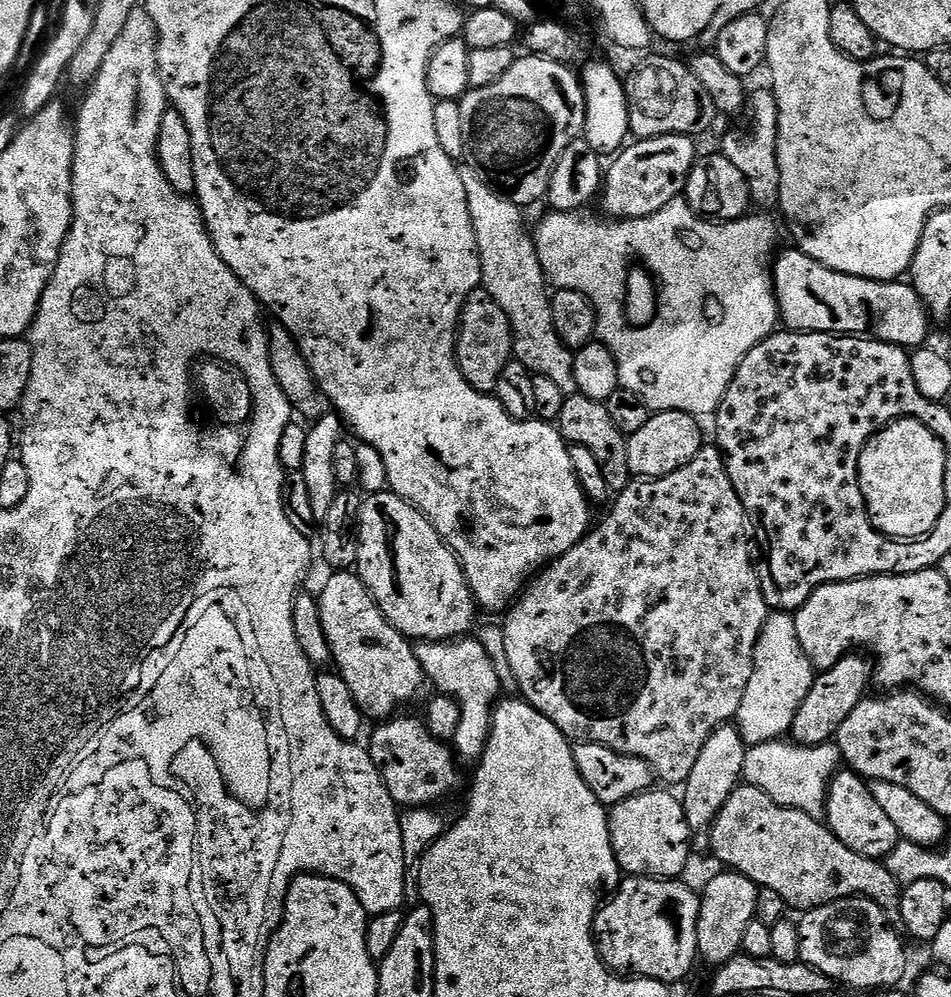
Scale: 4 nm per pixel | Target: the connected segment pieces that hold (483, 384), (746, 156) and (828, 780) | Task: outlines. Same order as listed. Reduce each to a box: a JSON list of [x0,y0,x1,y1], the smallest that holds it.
[[456,292,513,393],[722,87,780,209],[742,738,841,818]]

